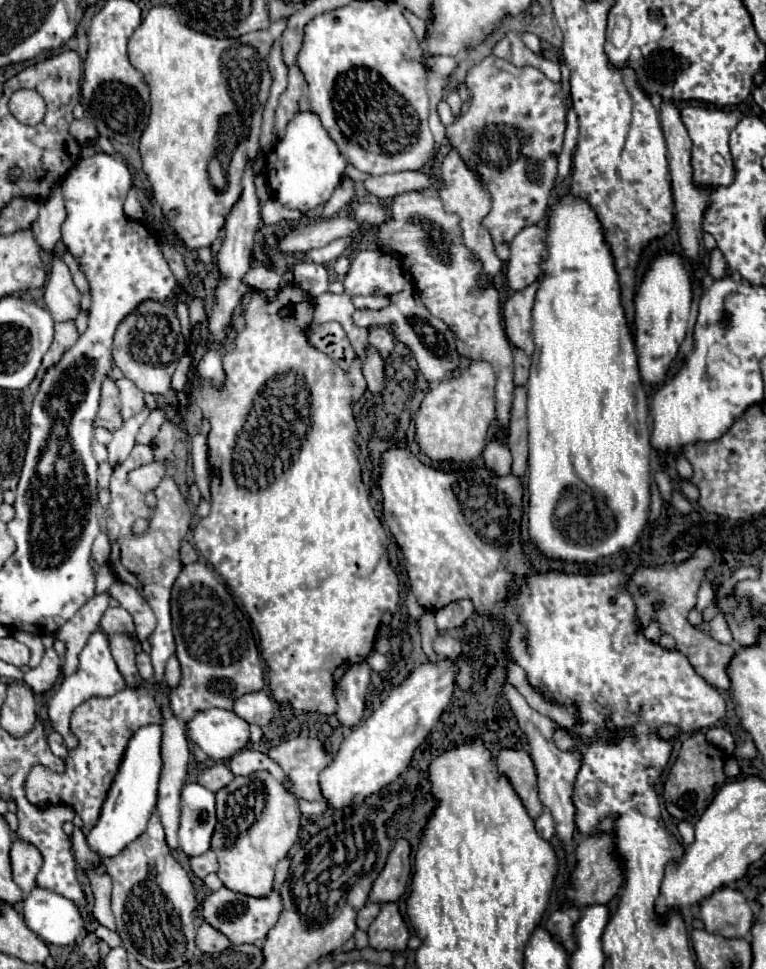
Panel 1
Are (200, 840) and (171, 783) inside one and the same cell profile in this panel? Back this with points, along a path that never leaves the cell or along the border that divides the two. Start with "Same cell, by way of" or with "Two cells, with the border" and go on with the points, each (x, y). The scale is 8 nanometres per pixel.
Two cells, with the border (180, 848), (178, 831), (180, 826), (181, 815), (181, 790), (184, 788), (184, 785), (186, 783)

